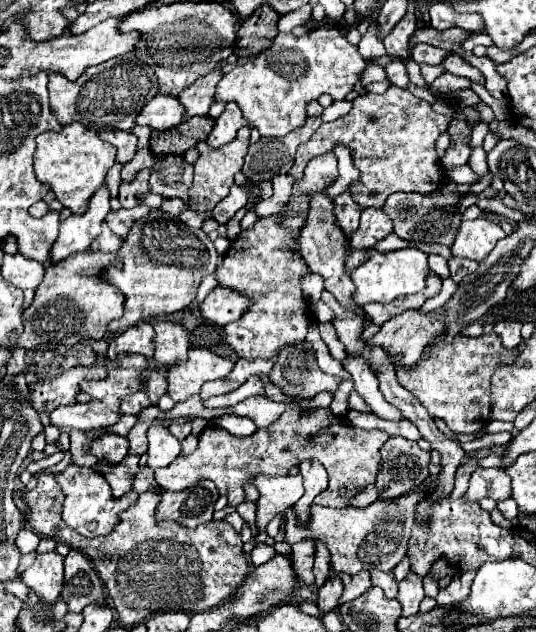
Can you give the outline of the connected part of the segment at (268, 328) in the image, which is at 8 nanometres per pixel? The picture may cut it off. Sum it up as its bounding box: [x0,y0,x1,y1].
[216,152,338,358]

